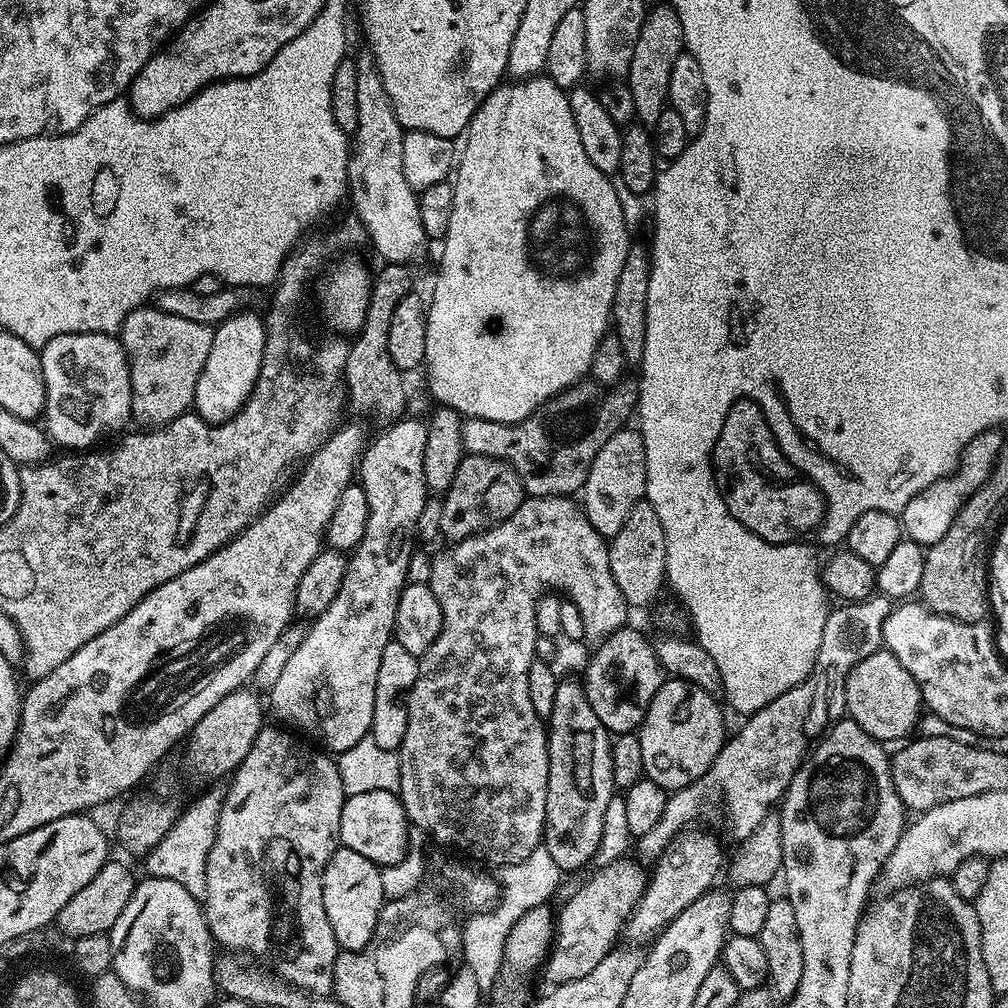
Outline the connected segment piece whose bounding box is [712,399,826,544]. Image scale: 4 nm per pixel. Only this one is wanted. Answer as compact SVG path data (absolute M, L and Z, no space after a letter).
M736 400L722 422L722 430L712 447L712 470L722 498L730 514L744 527L748 527L758 538L774 544L799 541L803 532L810 533L824 519L825 500L819 488L807 479L801 478L791 462L784 456L784 450L776 443L772 425L763 410L753 400Z

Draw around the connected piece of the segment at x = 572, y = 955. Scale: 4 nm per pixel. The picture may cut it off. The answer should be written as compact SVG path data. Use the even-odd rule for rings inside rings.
M630 858L612 861L594 872L561 906L560 912L558 908L552 950L542 965L542 973L549 980L549 985L574 982L590 974L590 970L594 970L594 966L598 966L598 962L602 962L602 958L606 958L606 954L617 947L624 924L630 918L638 898L642 898L644 893L646 872Z

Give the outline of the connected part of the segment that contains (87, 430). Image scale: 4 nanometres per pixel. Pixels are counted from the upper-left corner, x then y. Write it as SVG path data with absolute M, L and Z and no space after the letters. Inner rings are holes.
M67 332L58 338L50 338L39 349L42 374L46 378L46 406L42 427L53 445L64 450L88 450L99 440L115 434L132 420L132 387L128 356L115 335L106 332Z

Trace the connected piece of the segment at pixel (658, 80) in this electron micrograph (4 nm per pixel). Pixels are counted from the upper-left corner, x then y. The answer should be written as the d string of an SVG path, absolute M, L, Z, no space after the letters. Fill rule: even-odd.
M670 4L652 7L644 14L639 26L635 46L630 50L626 85L628 86L636 110L635 119L641 127L651 130L658 122L661 110L668 102L669 78L673 64L683 53L684 35L677 12Z

